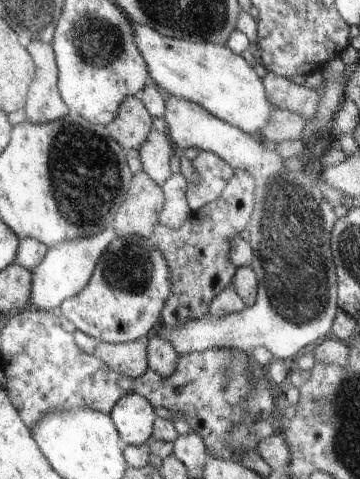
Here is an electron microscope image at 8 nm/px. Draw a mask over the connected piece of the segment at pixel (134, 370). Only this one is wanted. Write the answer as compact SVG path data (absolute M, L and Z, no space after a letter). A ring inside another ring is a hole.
M75 330L73 333L76 344L87 352L98 356L112 370L129 377L140 377L146 372L147 343L145 340L126 343L107 343Z

